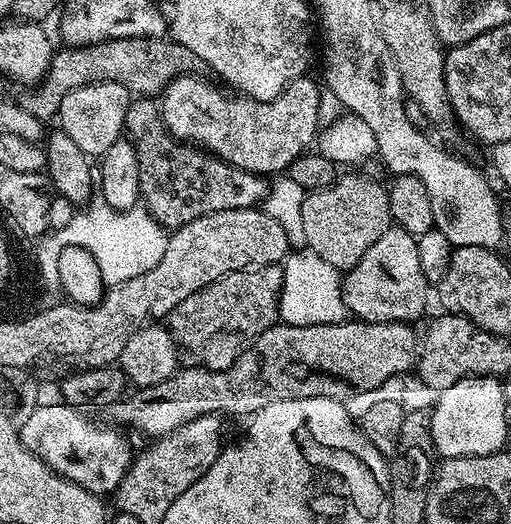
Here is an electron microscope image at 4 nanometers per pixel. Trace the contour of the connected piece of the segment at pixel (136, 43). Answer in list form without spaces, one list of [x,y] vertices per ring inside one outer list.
[[[109,37],[106,41],[98,41],[92,45],[76,45],[74,47],[63,47],[63,50],[56,52],[51,59],[51,66],[42,81],[30,90],[31,93],[24,101],[21,101],[23,108],[27,109],[34,116],[42,119],[54,118],[61,107],[61,99],[69,91],[86,85],[97,83],[121,83],[121,87],[128,89],[132,95],[139,97],[154,98],[162,94],[167,84],[175,77],[194,74],[202,70],[204,63],[189,47],[181,47],[181,43],[164,39],[163,37]]]

